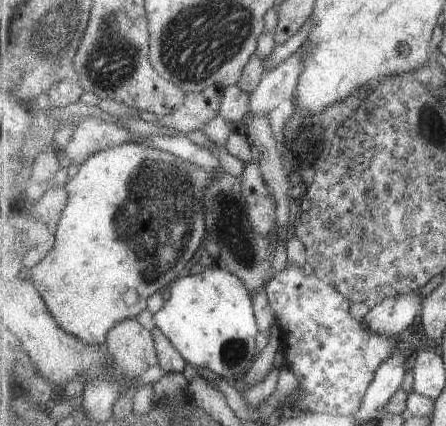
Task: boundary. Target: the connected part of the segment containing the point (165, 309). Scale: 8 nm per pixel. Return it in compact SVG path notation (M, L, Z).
M215 262L201 274L183 276L171 284L169 299L154 315L154 322L191 366L207 368L225 380L241 381L258 357L257 334L260 330L251 297L250 290L243 284L243 280L239 280Z

